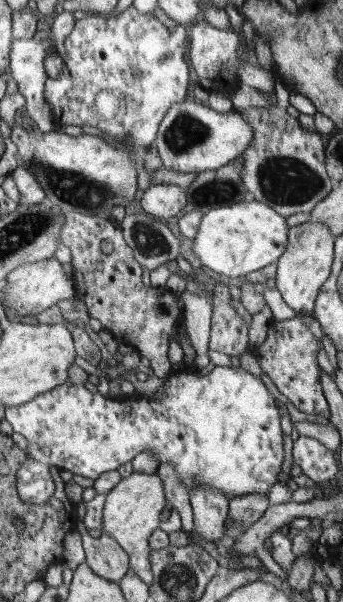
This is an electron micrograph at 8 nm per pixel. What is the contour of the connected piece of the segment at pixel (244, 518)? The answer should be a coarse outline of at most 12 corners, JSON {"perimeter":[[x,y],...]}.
{"perimeter":[[248,494],[229,501],[228,517],[241,527],[251,527],[269,499]]}

